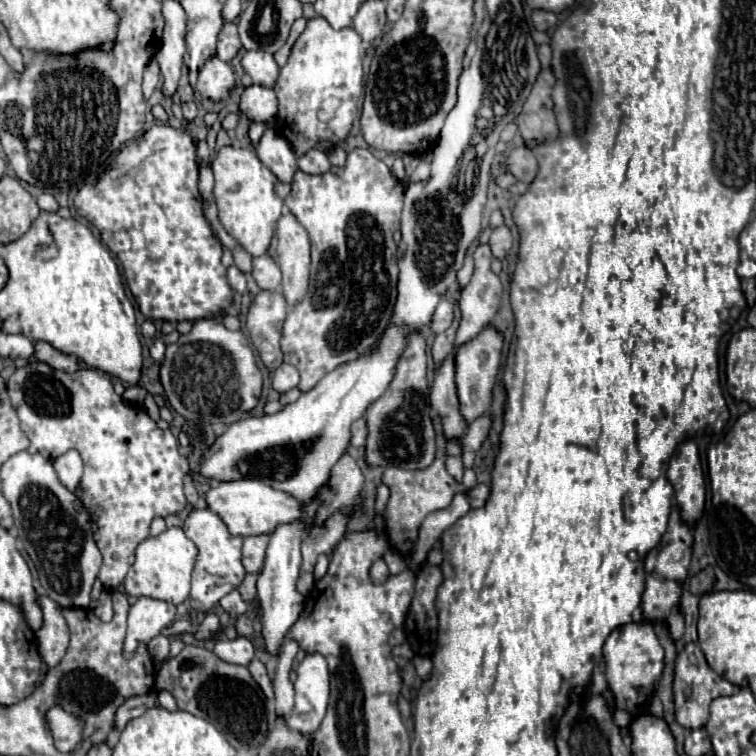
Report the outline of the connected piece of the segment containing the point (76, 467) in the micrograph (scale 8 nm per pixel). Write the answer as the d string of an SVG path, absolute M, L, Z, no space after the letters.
M69 450L69 452L65 452L63 456L55 458L55 460L53 460L53 468L55 468L59 480L61 480L67 488L71 488L71 492L75 492L75 488L79 486L81 474L83 474L83 460L81 460L79 452Z

